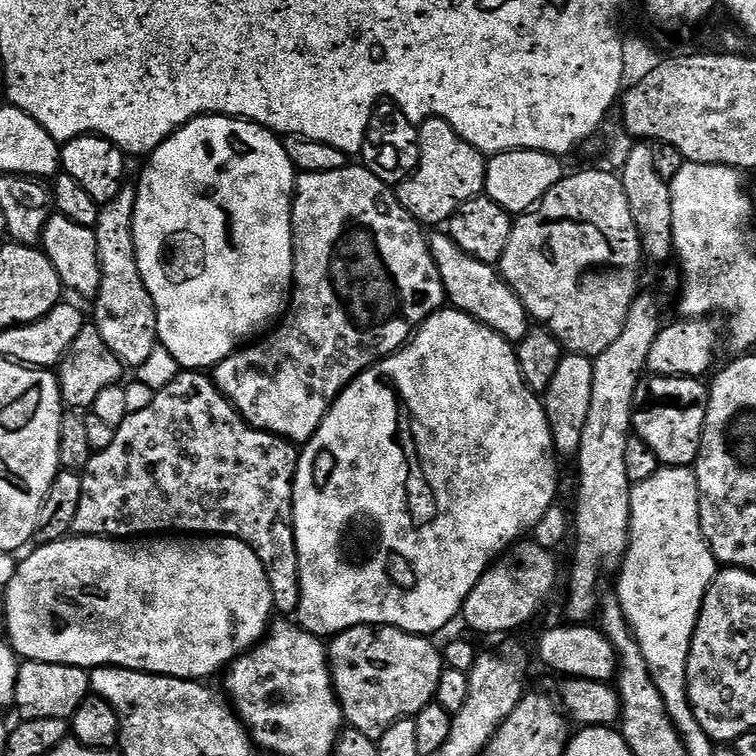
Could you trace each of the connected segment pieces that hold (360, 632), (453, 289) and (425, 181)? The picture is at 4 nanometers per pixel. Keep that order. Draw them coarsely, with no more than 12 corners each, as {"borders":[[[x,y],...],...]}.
{"borders":[[[359,624],[330,667],[351,727],[379,742],[435,701],[427,635]],[[428,245],[447,303],[519,345],[530,317],[493,265]],[[425,120],[420,161],[394,191],[421,226],[484,192],[488,160]]]}

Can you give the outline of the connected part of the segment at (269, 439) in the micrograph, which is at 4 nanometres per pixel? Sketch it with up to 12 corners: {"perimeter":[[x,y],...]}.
{"perimeter":[[184,370],[82,473],[78,536],[219,534],[300,611],[297,445]]}

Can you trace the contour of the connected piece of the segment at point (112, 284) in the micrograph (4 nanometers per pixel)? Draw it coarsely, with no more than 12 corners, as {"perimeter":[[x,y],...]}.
{"perimeter":[[135,187],[96,223],[94,323],[129,369],[158,346],[134,246]]}

